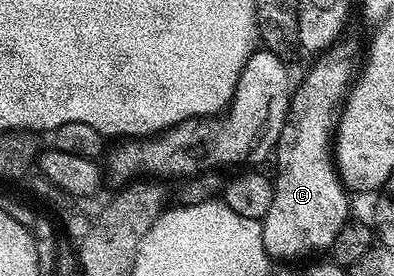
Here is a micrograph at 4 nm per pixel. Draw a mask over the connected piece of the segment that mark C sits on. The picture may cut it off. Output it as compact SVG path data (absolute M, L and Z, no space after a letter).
M341 36L333 46L319 55L320 58L304 74L301 82L295 83L288 104L288 119L284 121L282 132L276 141L274 163L274 204L262 220L262 244L269 259L300 258L303 254L312 254L315 250L327 251L350 221L348 215L349 191L341 181L340 172L334 157L334 139L340 127L340 117L348 105L349 95L360 77L366 61L366 46L356 38Z

